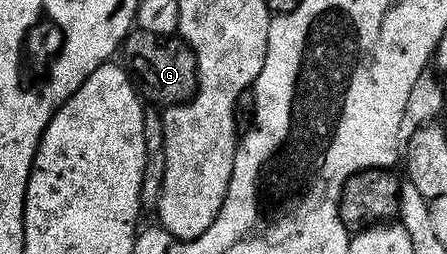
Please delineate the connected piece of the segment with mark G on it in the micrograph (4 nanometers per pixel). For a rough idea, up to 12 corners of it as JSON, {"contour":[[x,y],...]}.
{"contour":[[131,29],[120,58],[137,89],[165,108],[198,93],[181,37]]}

